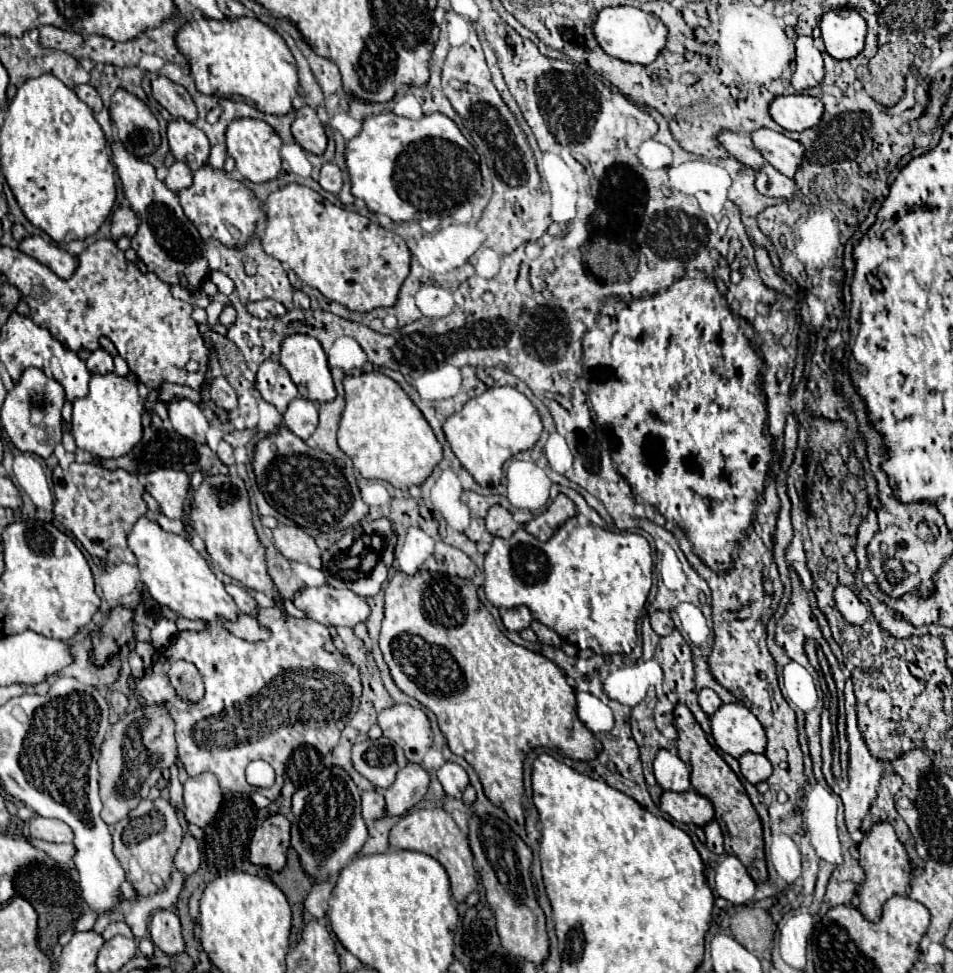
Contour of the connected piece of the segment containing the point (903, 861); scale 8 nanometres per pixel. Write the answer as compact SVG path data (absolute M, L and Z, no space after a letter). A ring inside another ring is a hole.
M889 822L873 824L871 830L867 832L865 840L857 848L859 848L859 864L865 870L865 882L859 892L859 912L867 920L877 922L881 918L883 904L895 894L905 894L905 890L911 882L909 856L907 856L905 846L901 844L901 840L895 834L895 828Z

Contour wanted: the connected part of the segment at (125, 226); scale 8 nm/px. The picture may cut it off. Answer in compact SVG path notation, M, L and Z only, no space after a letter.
M121 206L113 212L113 218L111 218L111 238L113 240L119 240L121 236L131 238L137 232L137 228L139 228L139 218L131 208Z

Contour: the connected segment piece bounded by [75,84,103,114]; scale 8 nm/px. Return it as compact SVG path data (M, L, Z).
M79 84L79 86L75 86L75 94L77 94L95 114L101 112L103 102L101 102L101 98L99 98L99 92L97 92L91 84Z

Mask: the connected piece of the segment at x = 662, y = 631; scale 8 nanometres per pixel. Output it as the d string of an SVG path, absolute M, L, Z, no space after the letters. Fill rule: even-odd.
M653 612L651 614L651 626L659 636L667 636L675 630L675 624L673 624L669 612Z

